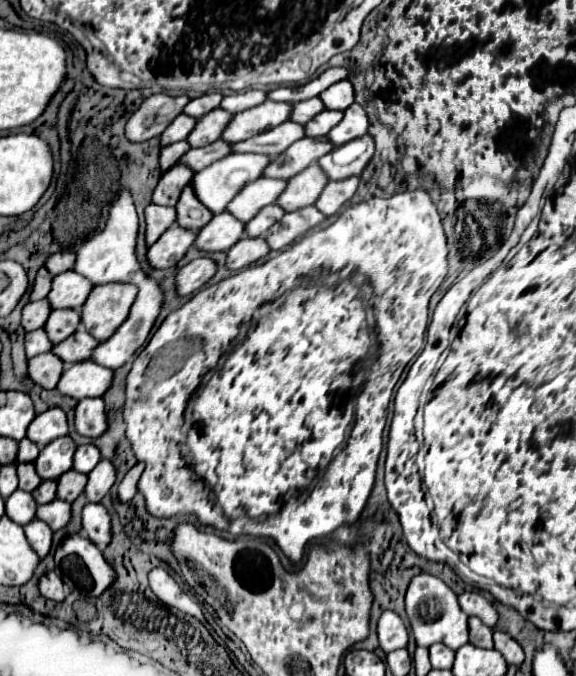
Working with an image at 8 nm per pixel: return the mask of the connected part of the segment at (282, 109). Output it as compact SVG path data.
M267 100L267 102L263 102L255 108L249 108L249 110L243 110L239 114L235 114L231 124L223 132L223 140L231 142L231 144L247 140L255 134L261 134L269 128L275 128L275 126L287 122L291 112L293 112L291 102Z

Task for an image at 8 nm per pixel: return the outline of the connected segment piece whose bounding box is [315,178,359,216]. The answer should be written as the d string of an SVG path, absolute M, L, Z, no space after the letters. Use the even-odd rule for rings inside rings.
M347 178L347 180L339 180L339 182L329 182L319 200L315 202L315 206L325 214L325 216L333 216L347 200L351 200L351 196L355 194L359 184L359 178Z

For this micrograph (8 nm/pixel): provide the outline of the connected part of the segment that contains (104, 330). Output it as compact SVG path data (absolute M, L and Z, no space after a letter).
M101 284L95 286L91 298L81 308L81 322L85 330L97 340L109 340L115 330L127 320L131 304L137 298L133 284Z

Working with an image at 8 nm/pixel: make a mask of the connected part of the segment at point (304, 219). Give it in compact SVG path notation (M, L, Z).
M307 206L297 212L287 212L283 220L271 226L265 240L271 250L283 250L291 246L297 238L301 238L305 232L319 226L321 222L325 222L325 216L315 206Z

